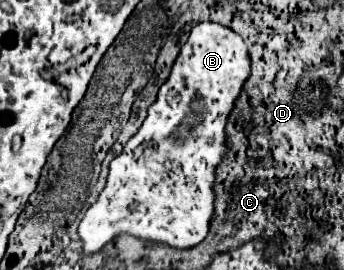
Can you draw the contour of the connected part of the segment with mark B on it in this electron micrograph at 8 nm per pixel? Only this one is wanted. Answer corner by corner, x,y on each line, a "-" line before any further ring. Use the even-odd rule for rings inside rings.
200,22
192,28
188,42
182,46
168,80
162,84
156,102
148,108
148,116
140,130
128,140
122,154
110,162
108,184
98,200
88,208
78,226
84,242
84,254
98,252
118,234
132,234
142,240
170,244
172,248
194,248
200,244
210,226
214,212
214,170
226,154
226,118
250,74
250,58
244,40
230,28
214,22
-
146,146
142,156
136,158
136,148

